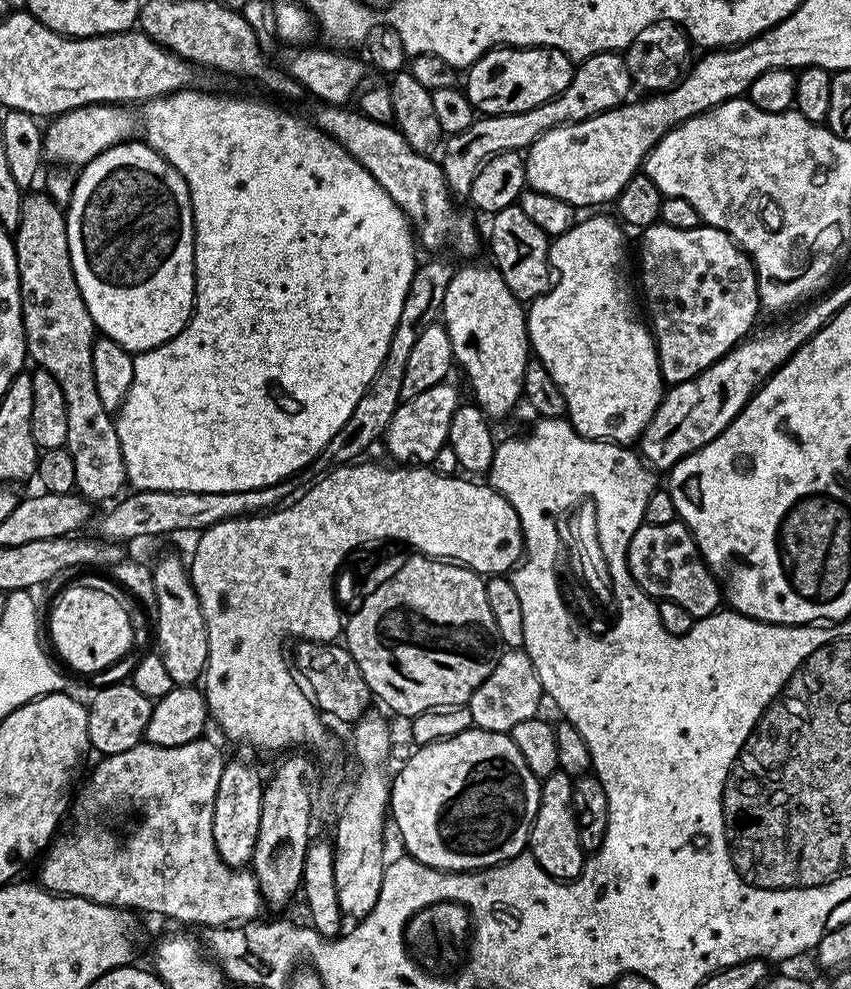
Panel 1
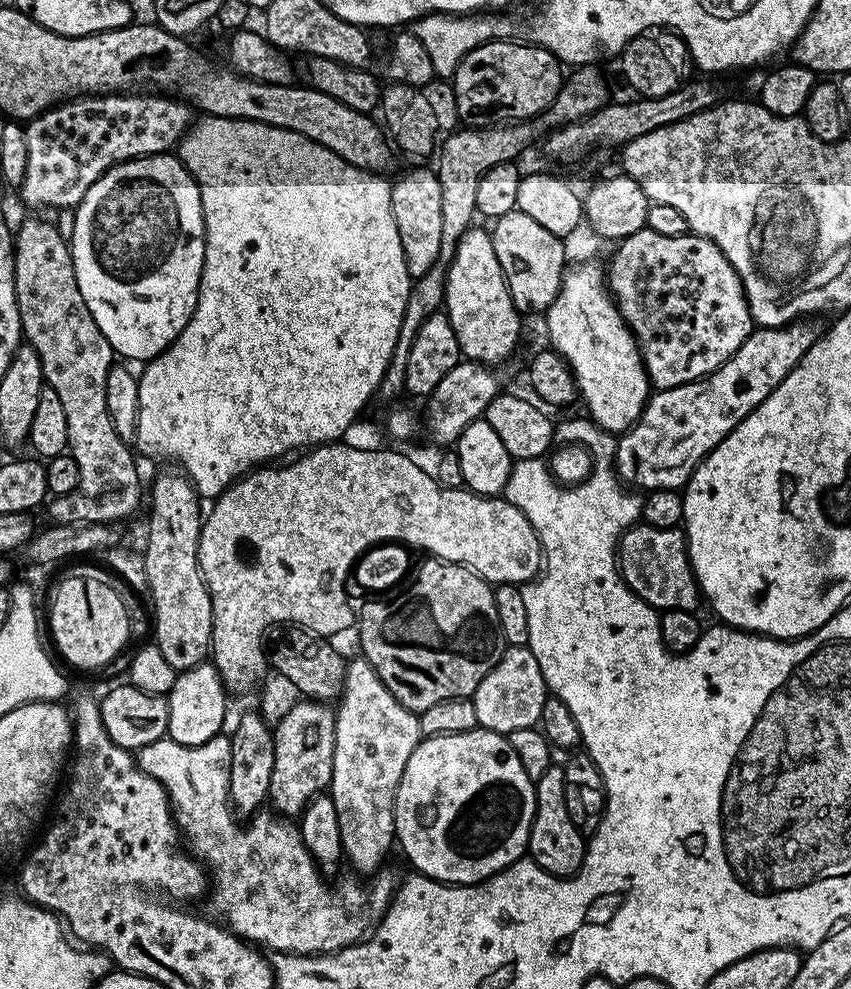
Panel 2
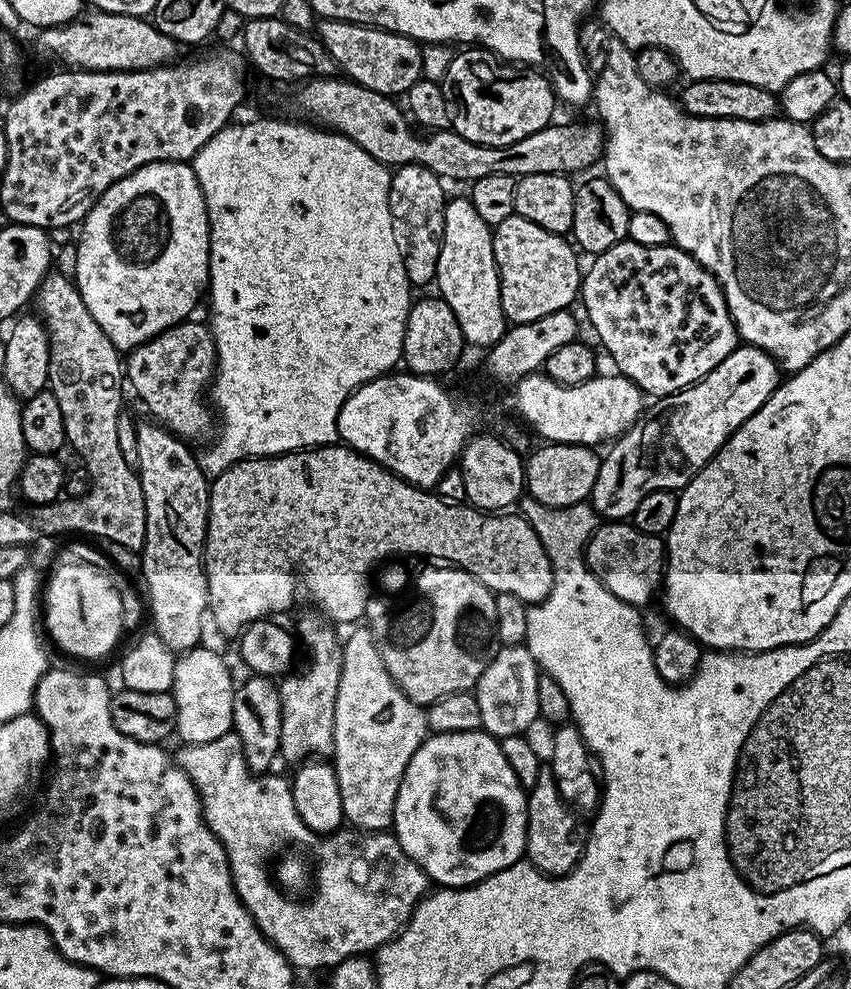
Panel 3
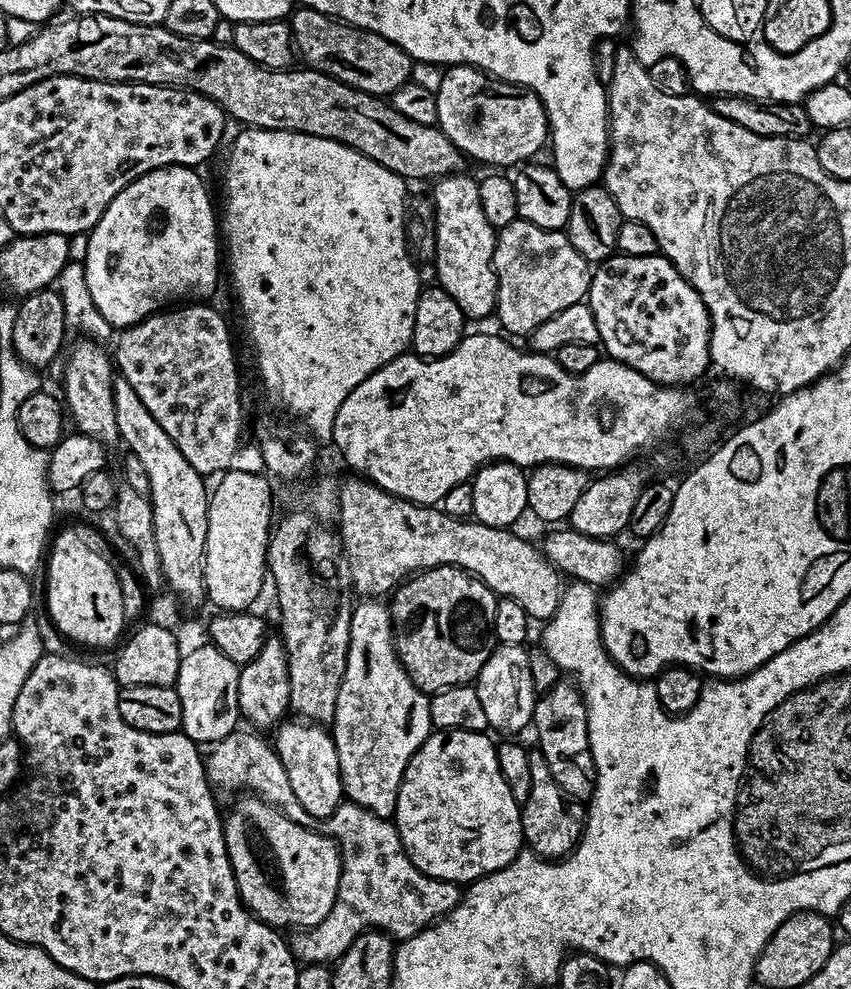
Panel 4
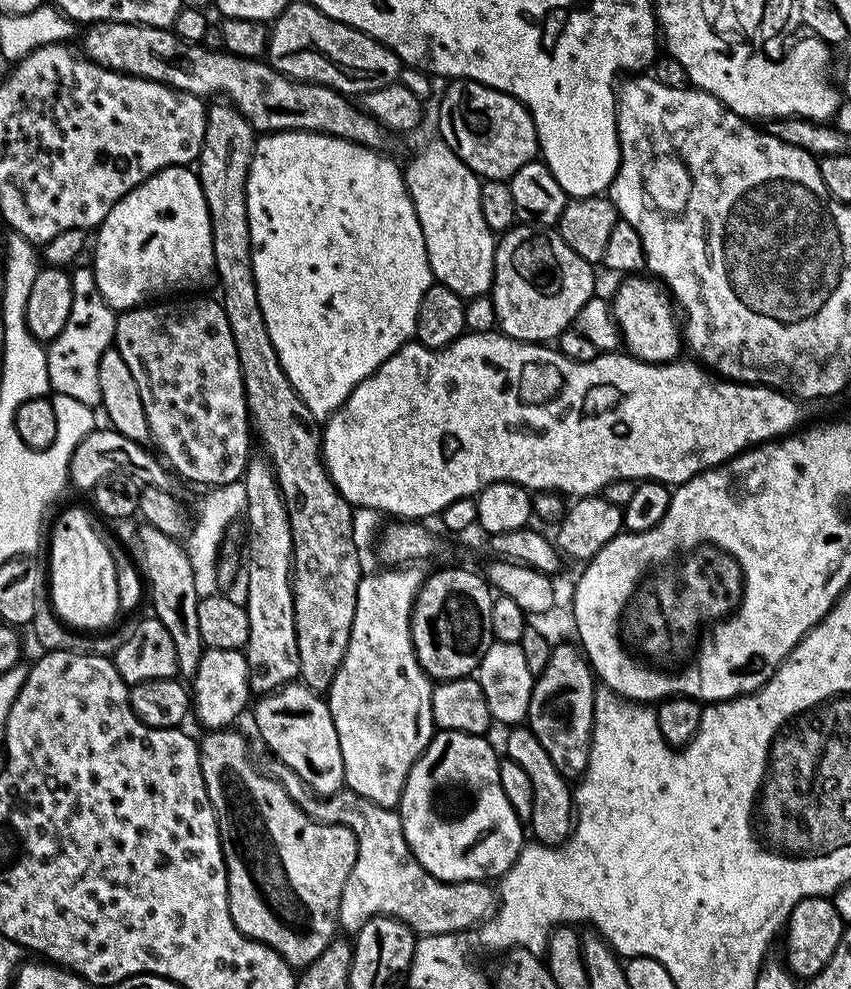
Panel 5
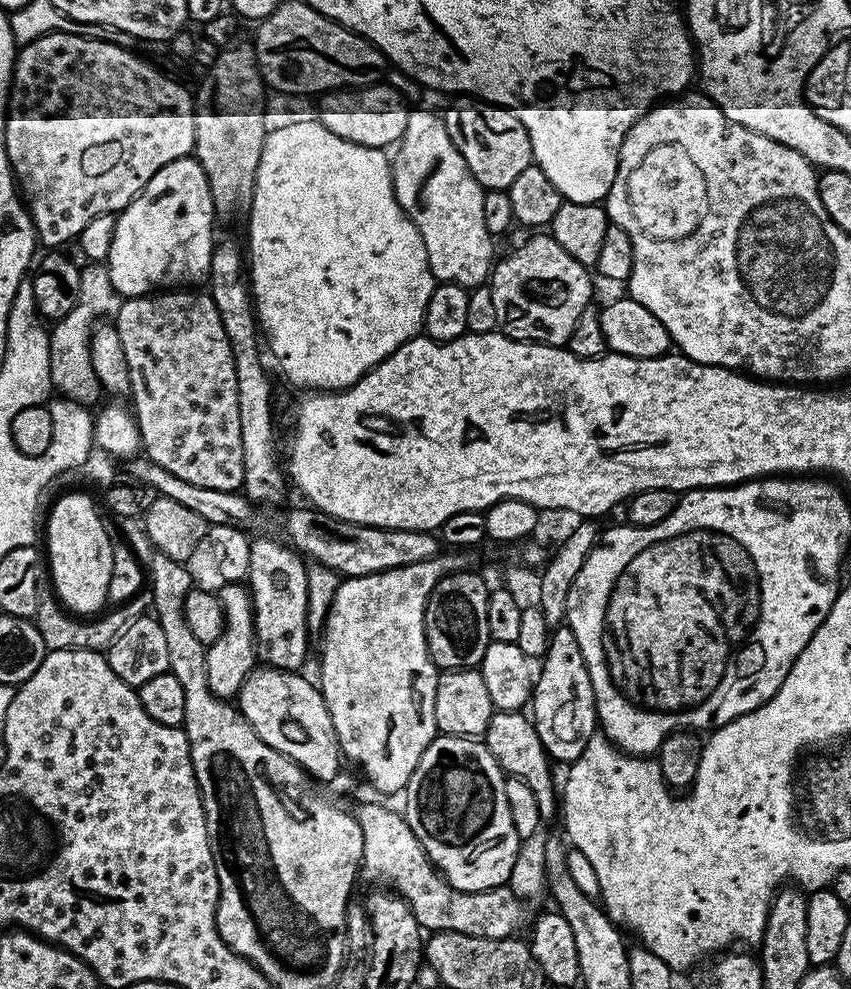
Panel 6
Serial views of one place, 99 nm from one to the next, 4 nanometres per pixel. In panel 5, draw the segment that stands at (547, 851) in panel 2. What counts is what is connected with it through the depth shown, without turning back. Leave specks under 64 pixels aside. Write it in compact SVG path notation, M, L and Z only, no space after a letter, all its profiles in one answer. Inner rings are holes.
M516 726L511 729L508 741L504 744L503 755L507 759L518 762L522 770L526 770L526 775L530 778L530 786L534 786L534 810L526 822L530 829L530 836L535 843L541 846L563 846L572 839L572 829L574 827L574 788L569 777L564 776L550 762L550 754L546 754L542 742L532 733L527 726Z

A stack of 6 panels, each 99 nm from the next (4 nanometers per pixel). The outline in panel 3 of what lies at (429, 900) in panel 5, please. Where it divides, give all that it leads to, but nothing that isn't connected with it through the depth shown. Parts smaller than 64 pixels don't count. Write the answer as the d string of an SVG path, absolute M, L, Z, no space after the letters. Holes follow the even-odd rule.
M236 732L222 734L222 738L214 738L214 742L184 744L174 752L174 759L176 765L194 782L204 811L204 820L226 850L232 885L238 898L254 918L260 933L287 958L293 969L331 970L351 956L375 953L400 933L401 928L412 917L418 902L429 891L427 874L412 861L406 850L402 850L391 831L365 834L351 826L344 826L338 832L321 835L310 830L310 826L302 822L298 809L294 807L291 783L280 776L272 776L273 774L257 775L252 772L246 766L246 754ZM287 844L293 844L296 847L293 849L307 853L314 865L316 893L309 904L303 904L300 898L285 894L274 879L270 864L268 868L268 855L276 851L279 853L284 850L279 848L284 848Z

